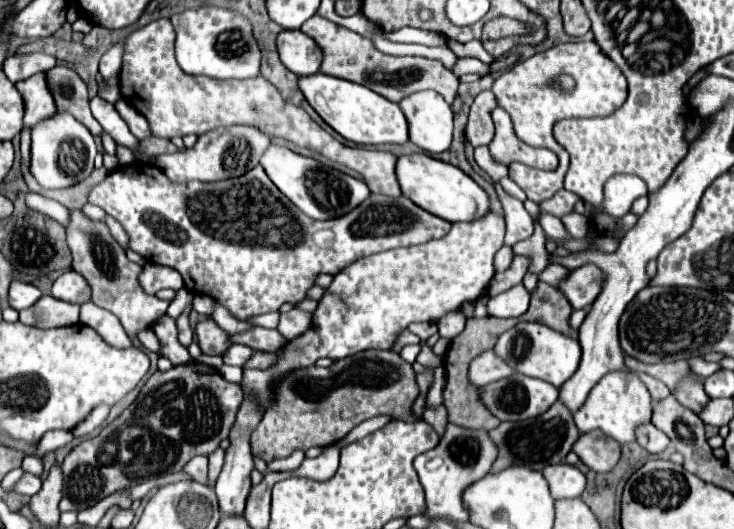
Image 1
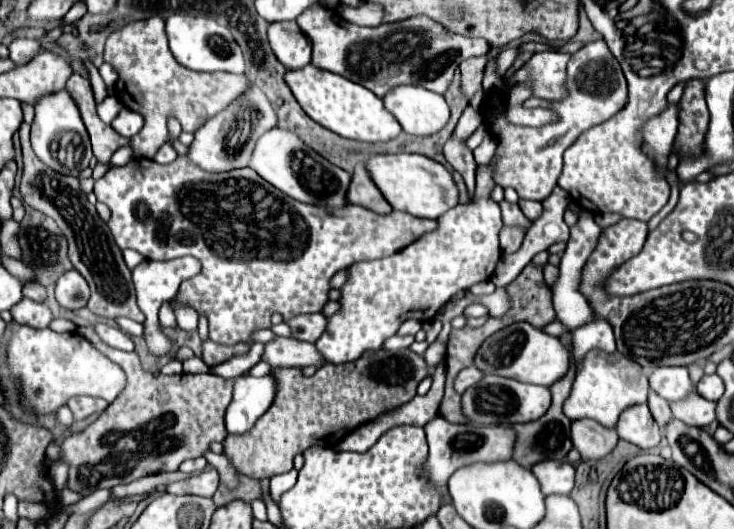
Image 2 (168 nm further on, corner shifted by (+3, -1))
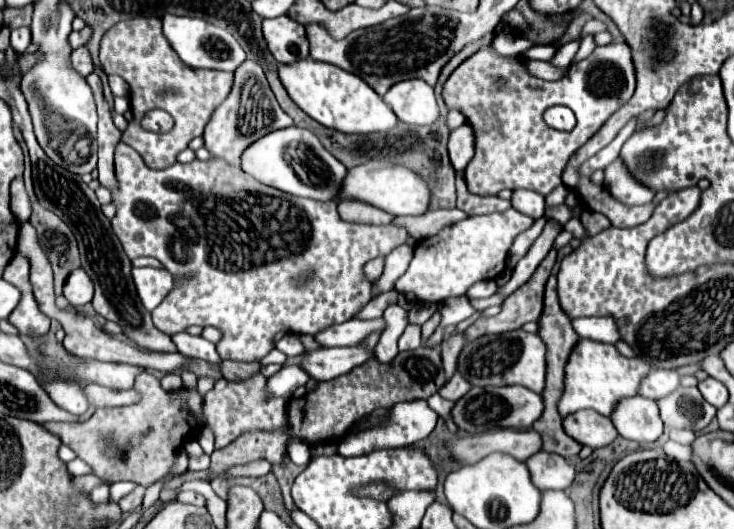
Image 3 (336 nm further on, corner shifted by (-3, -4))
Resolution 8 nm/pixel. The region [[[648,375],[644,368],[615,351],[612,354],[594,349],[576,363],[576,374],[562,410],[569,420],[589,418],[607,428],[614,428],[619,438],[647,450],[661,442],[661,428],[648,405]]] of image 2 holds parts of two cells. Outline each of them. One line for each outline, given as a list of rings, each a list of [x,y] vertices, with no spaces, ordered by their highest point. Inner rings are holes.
[[[594,349],[577,361],[576,374],[571,392],[567,400],[563,403],[562,410],[565,416],[571,421],[589,418],[590,420],[595,420],[599,424],[603,424],[603,426],[607,428],[614,428],[614,426],[617,425],[617,420],[619,420],[619,415],[625,408],[629,408],[630,405],[634,404],[648,403],[649,391],[647,372],[645,372],[644,368],[637,364],[637,362],[625,358],[625,356],[619,354],[619,351],[609,354],[600,349]]]
[[[648,403],[630,405],[619,415],[614,426],[619,438],[647,450],[661,442],[661,428],[651,415]]]

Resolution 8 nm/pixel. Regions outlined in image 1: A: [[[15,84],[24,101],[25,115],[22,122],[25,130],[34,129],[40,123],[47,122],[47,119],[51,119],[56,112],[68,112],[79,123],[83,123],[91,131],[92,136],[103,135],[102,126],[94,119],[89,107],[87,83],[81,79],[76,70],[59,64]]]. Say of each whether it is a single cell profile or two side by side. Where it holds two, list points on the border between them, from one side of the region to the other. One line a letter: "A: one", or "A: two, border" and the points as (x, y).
A: two, border (43, 71), (44, 81), (52, 95), (57, 111)

